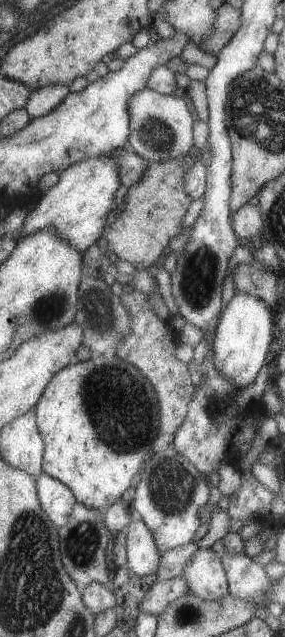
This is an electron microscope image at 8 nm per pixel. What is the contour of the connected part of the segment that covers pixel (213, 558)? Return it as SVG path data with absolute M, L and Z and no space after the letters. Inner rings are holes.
M211 547L198 548L186 561L183 576L191 592L206 601L218 601L230 594L224 559Z

